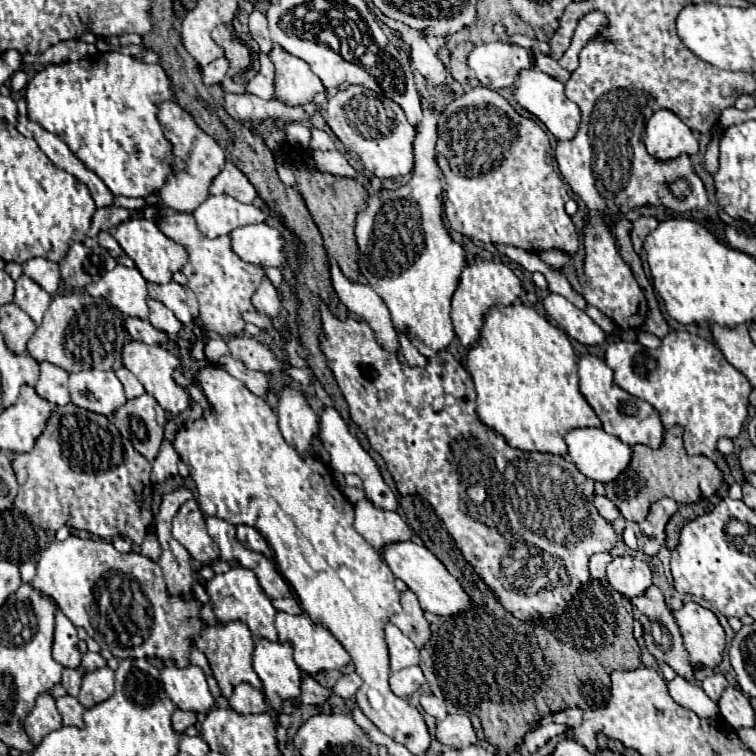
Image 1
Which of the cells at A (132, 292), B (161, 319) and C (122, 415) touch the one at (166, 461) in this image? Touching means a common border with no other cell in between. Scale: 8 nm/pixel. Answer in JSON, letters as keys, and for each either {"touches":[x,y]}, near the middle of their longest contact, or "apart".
{"A":"apart","B":"apart","C":{"touches":[158,450]}}

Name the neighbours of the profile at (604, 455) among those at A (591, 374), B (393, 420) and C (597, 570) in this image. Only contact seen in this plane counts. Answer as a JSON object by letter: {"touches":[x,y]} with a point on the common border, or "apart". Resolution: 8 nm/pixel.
{"A":{"touches":[616,436]},"B":{"touches":[579,469]},"C":"apart"}

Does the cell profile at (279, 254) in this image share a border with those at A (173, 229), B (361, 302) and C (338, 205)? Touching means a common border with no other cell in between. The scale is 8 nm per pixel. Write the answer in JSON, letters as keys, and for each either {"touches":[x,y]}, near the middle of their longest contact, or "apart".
{"A":{"touches":[242,258]},"B":"apart","C":"apart"}

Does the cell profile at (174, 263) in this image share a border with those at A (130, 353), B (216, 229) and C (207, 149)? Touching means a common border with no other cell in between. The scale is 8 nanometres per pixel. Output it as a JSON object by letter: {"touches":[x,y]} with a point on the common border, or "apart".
{"A":"apart","B":"apart","C":"apart"}

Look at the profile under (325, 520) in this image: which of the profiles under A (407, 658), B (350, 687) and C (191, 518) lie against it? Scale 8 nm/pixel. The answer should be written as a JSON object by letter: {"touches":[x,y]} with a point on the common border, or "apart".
{"A":{"touches":[387,646]},"B":{"touches":[360,684]},"C":{"touches":[199,506]}}

